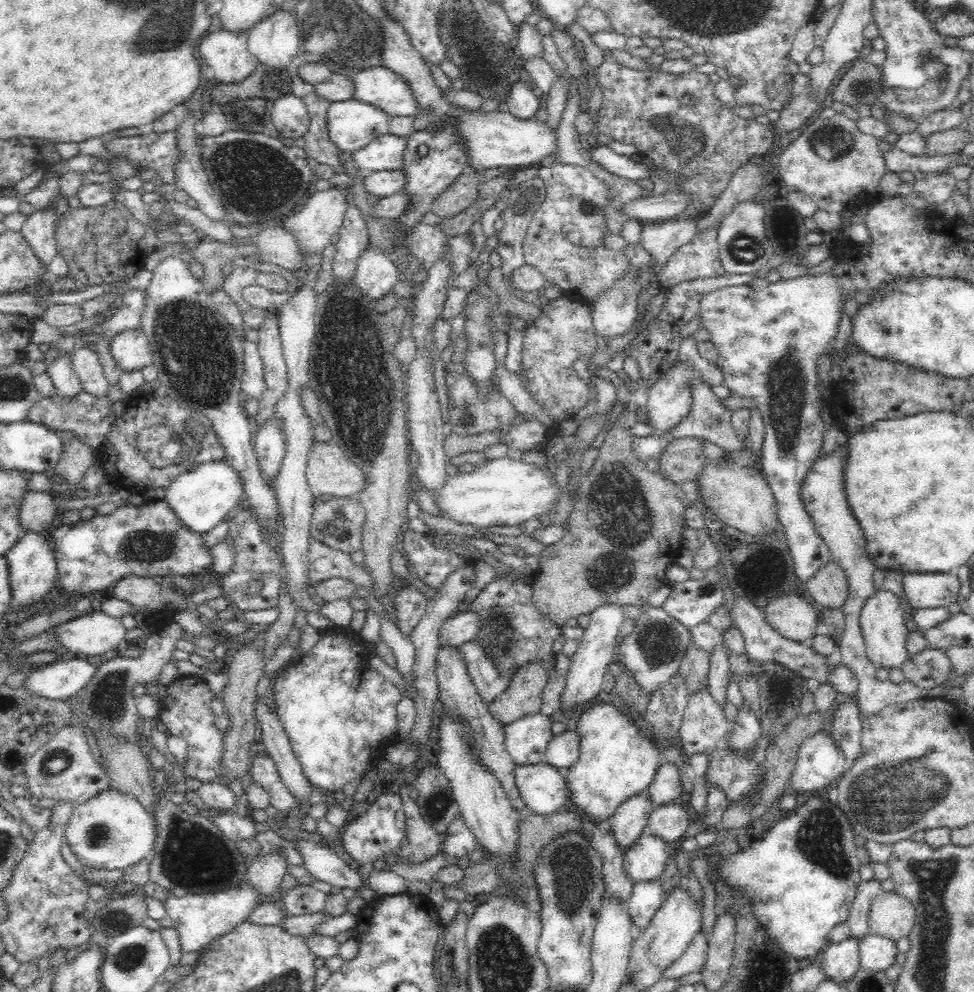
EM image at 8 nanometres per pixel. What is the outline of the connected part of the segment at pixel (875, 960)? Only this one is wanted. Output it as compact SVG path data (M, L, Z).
M869 933L859 939L859 955L862 968L886 970L896 963L898 953L896 940L891 938Z

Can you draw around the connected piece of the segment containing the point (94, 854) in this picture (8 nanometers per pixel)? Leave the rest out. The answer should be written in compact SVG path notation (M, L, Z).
M111 786L74 807L65 839L72 853L84 865L96 869L123 869L152 854L157 839L157 824L133 794L118 792Z

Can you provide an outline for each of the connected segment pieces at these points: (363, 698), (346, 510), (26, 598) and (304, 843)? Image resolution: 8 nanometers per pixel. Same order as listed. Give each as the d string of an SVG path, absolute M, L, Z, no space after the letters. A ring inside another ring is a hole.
M330 625L318 630L320 641L309 654L302 656L298 664L287 666L274 684L276 701L275 713L282 722L285 733L301 765L303 774L316 789L342 796L342 788L349 782L363 776L367 767L374 767L383 759L384 749L398 742L397 705L401 694L376 669L368 667L368 651L360 634L351 628L340 628Z
M356 496L332 497L327 502L314 498L310 538L326 546L330 546L330 548L341 550L346 554L352 554L354 550L363 548L365 516L364 505Z
M22 530L22 537L16 540L16 544L5 554L8 561L8 570L12 591L11 606L18 612L37 601L42 600L57 580L57 562L51 547L51 538L48 532L36 532L35 530Z
M300 839L296 844L296 850L304 858L304 868L316 881L328 882L335 891L354 886L356 877L352 868L325 844Z

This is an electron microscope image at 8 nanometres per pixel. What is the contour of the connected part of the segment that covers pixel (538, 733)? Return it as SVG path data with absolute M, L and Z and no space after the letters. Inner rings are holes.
M540 711L526 714L510 724L503 725L506 751L510 754L515 765L530 765L543 763L548 743L552 740L550 717L544 716Z

